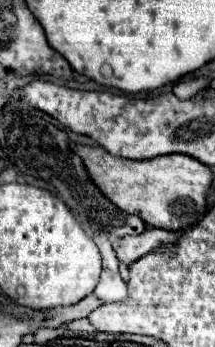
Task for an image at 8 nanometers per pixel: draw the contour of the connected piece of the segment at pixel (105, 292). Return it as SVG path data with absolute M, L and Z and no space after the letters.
M98 233L98 235L94 235L94 243L98 245L98 249L102 253L102 275L100 275L100 283L96 285L94 293L98 295L98 299L102 303L124 301L128 295L128 289L120 277L118 259L116 259L116 253L114 253L108 237L104 233Z

